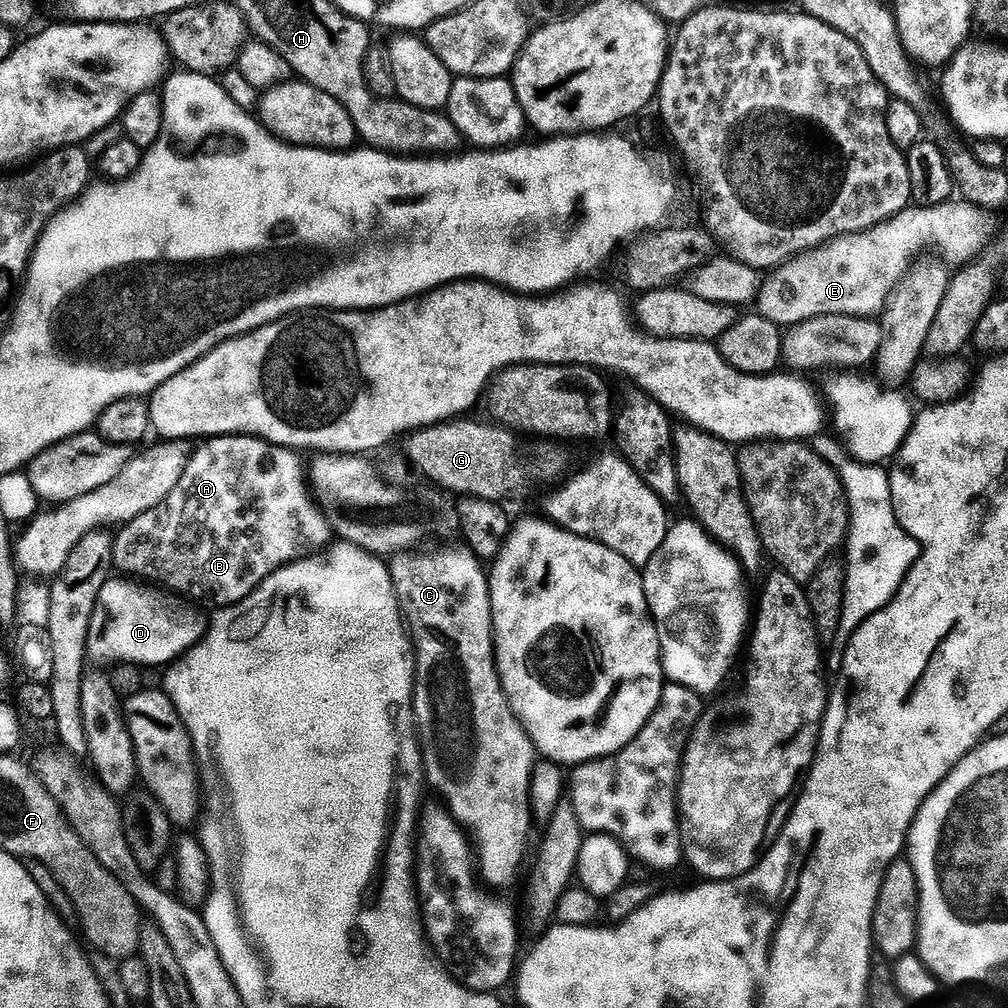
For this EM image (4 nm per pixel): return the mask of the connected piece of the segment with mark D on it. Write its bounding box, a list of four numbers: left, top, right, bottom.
[87,578,208,666]

